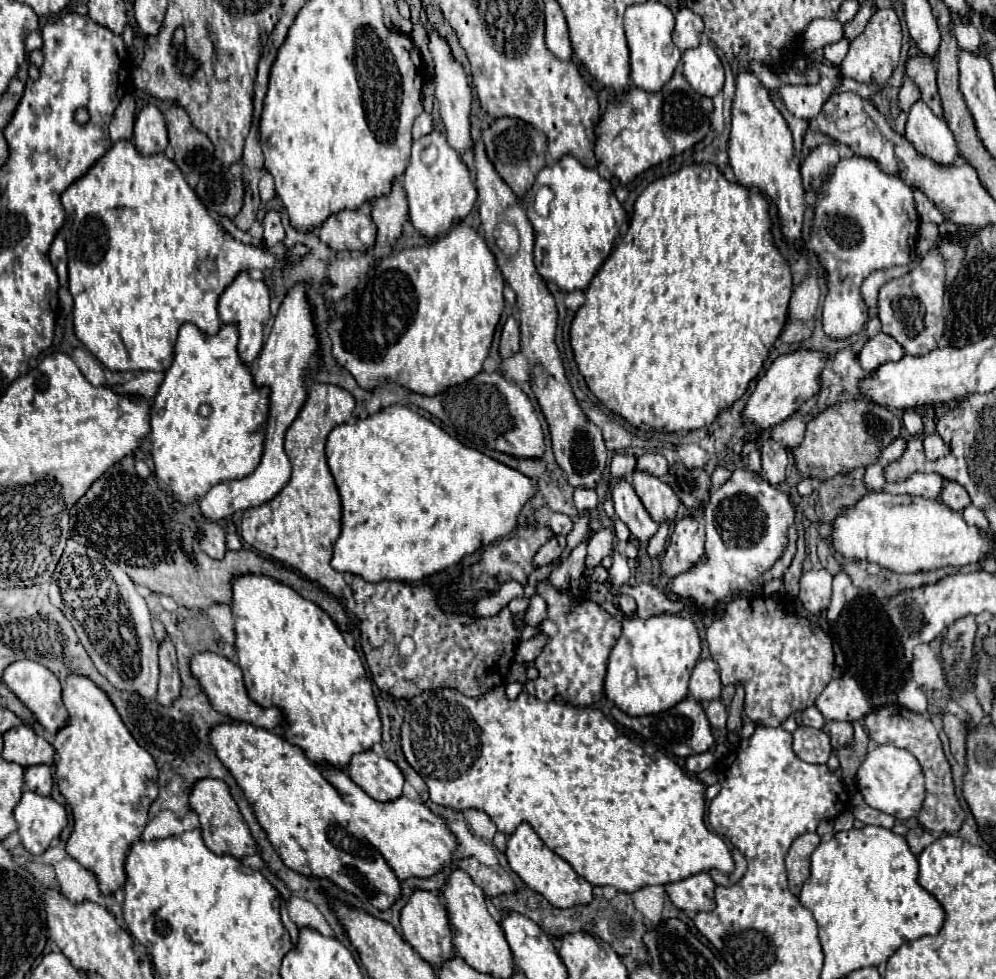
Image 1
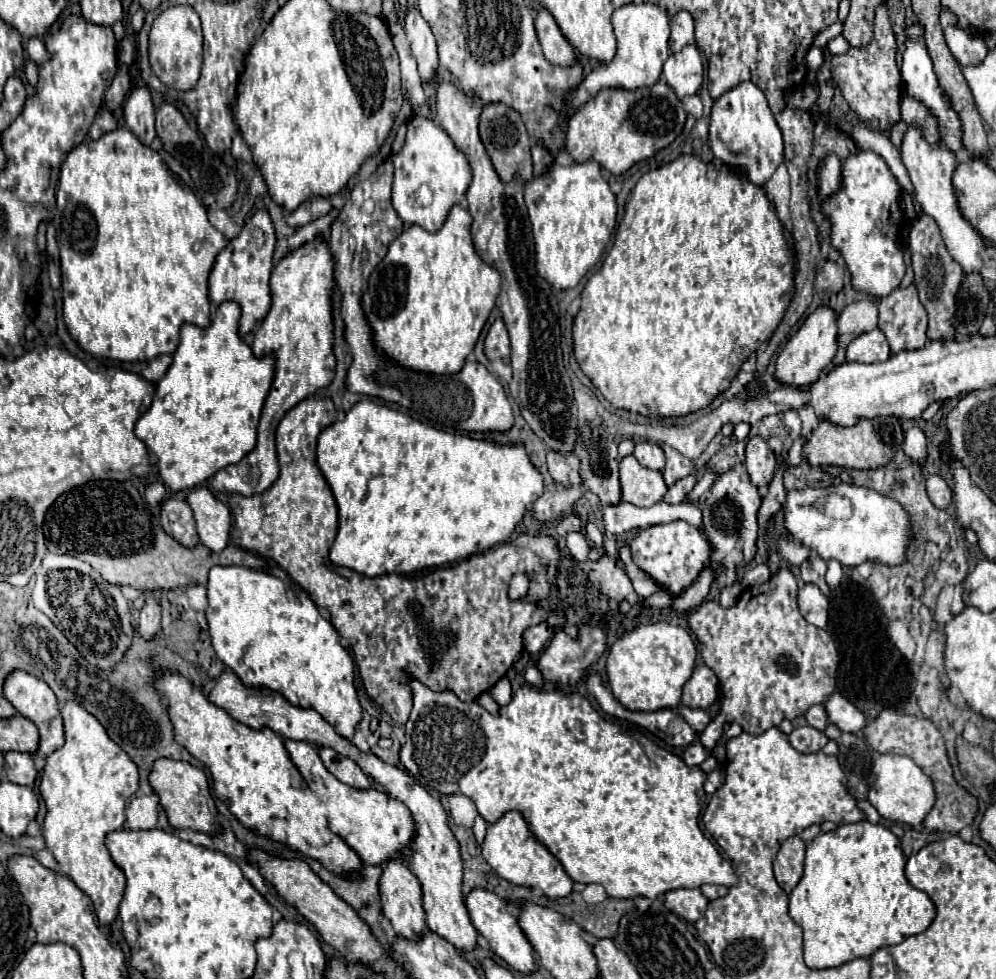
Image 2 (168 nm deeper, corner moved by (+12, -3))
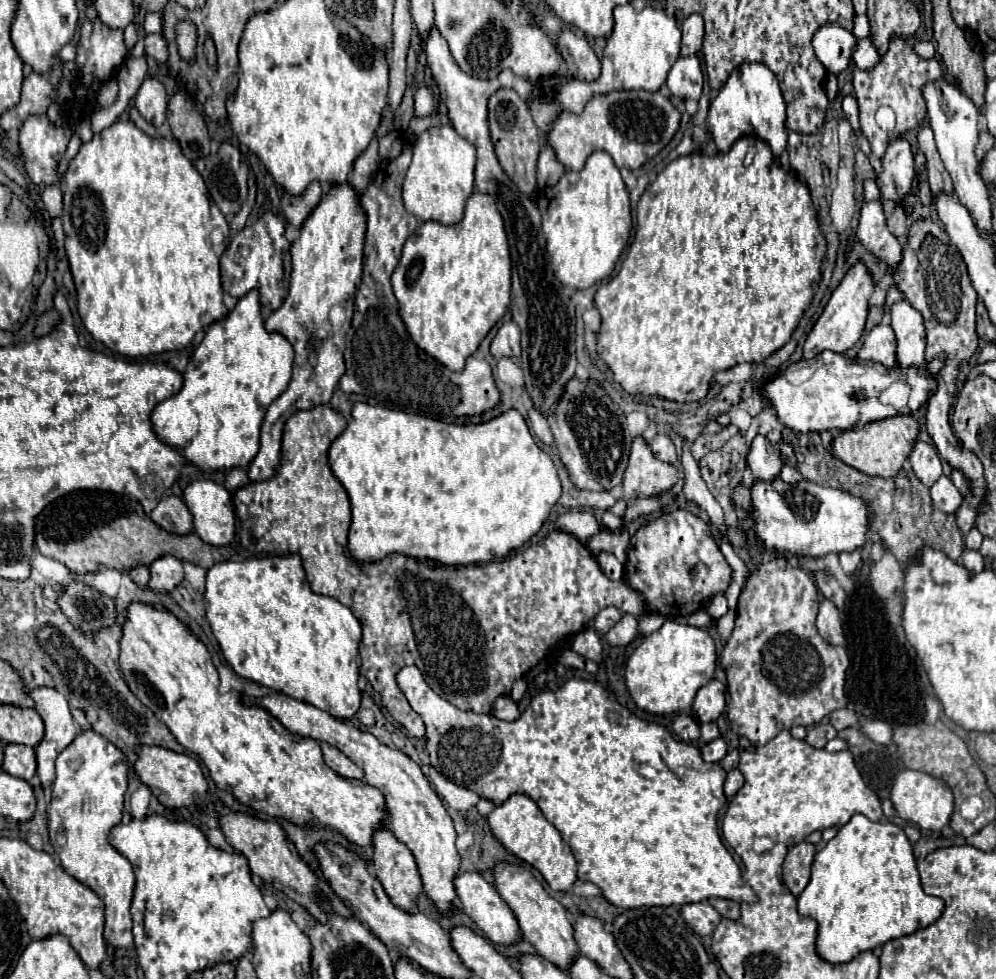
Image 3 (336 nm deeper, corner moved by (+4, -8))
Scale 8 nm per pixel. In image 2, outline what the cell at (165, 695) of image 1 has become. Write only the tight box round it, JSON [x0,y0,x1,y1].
[138,591,162,639]

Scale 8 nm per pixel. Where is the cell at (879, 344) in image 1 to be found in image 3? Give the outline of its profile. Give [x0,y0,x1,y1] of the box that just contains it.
[858,324,896,368]

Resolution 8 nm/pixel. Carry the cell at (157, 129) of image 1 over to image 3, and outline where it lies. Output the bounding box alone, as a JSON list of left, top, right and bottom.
[134,78,166,128]

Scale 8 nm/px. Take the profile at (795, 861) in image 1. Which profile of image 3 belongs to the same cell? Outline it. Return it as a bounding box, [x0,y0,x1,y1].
[782,842,816,896]

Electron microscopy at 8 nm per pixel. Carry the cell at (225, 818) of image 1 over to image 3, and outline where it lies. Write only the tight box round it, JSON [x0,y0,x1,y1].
[136,746,208,810]

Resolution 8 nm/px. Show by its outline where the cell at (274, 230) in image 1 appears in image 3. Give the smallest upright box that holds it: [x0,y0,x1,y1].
[220,212,290,312]

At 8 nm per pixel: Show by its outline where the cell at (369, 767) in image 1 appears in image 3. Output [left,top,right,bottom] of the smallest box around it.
[320,742,364,780]

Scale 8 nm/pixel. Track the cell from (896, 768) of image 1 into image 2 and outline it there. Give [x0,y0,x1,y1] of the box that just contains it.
[868,755,936,827]

